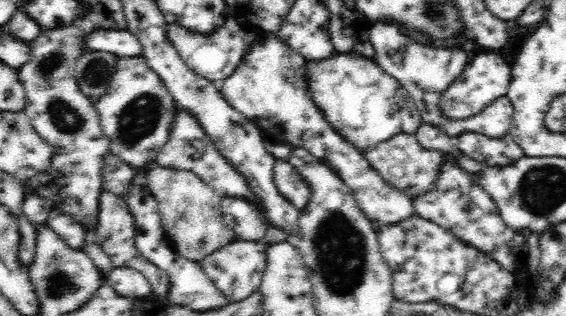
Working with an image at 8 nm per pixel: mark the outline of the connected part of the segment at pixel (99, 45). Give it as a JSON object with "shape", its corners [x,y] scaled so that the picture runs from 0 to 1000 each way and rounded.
{"shape":[[[178,92],[152,114],[152,152],[161,161],[186,161],[214,180],[249,180],[251,139],[226,92]]]}

